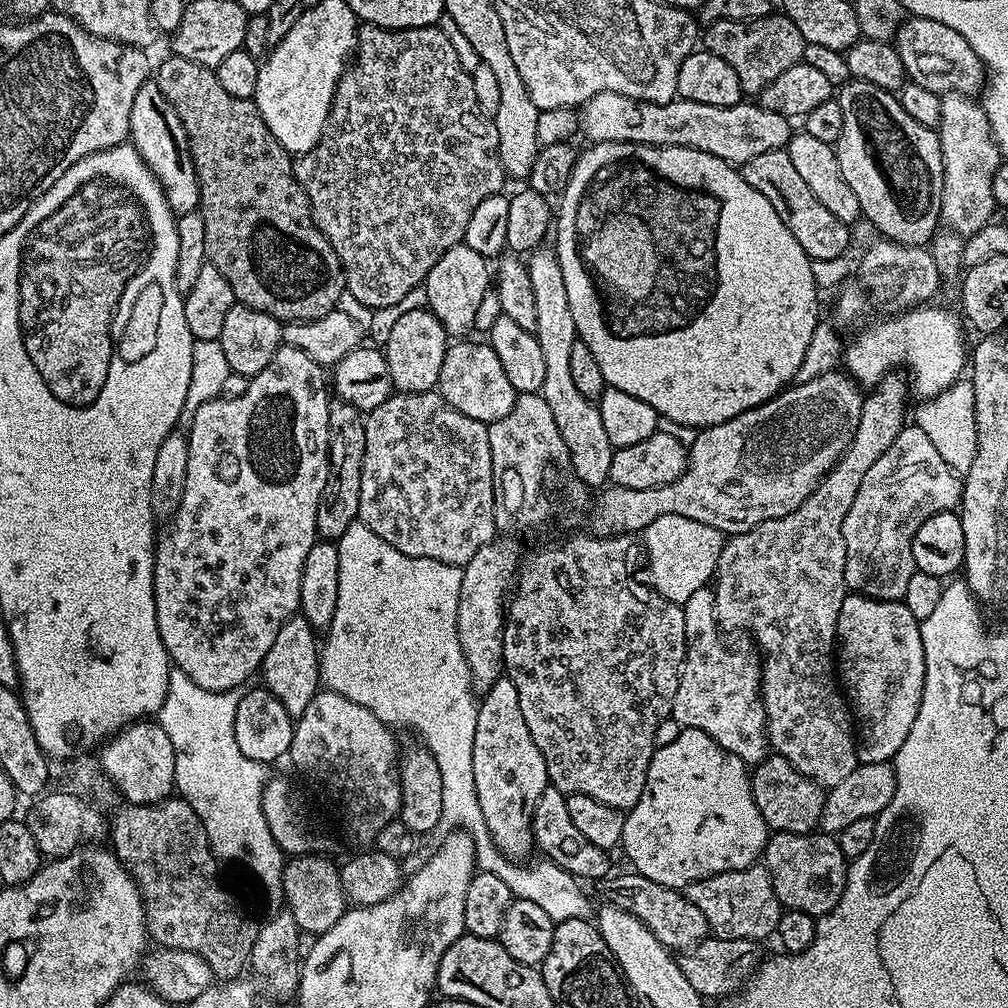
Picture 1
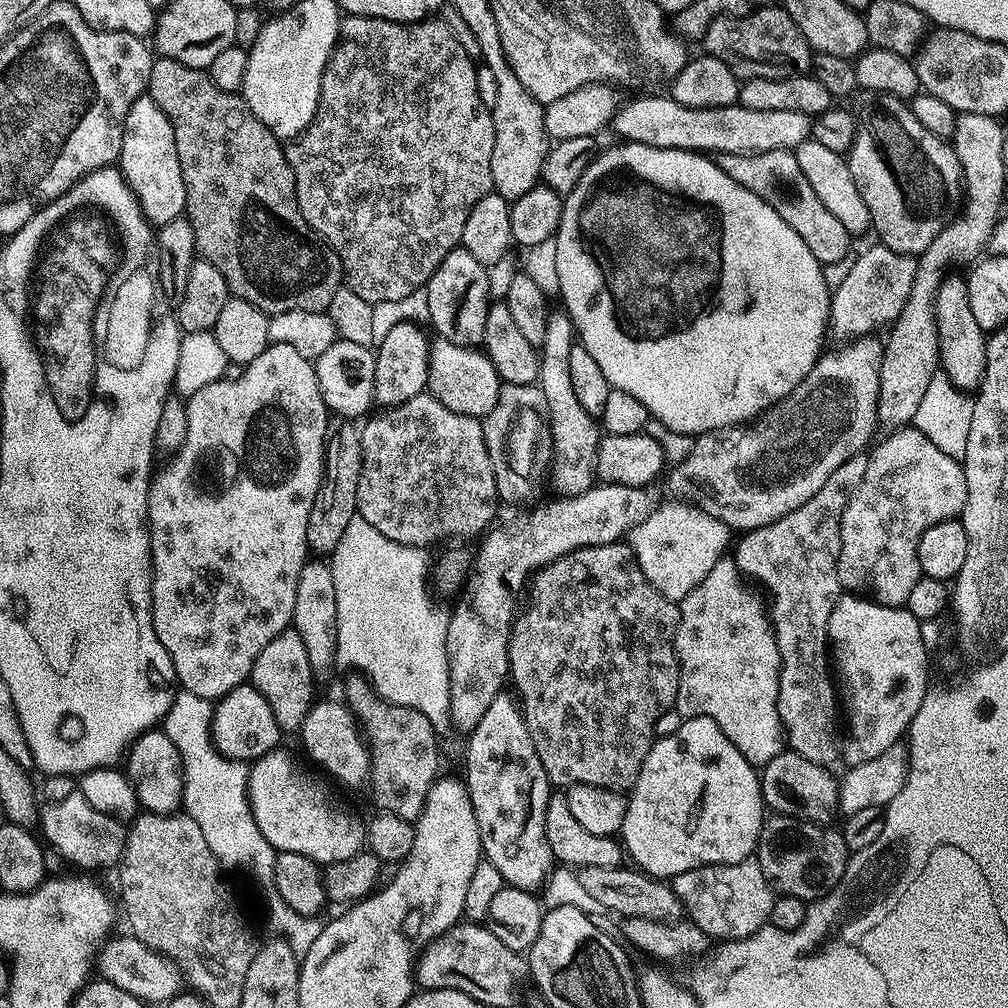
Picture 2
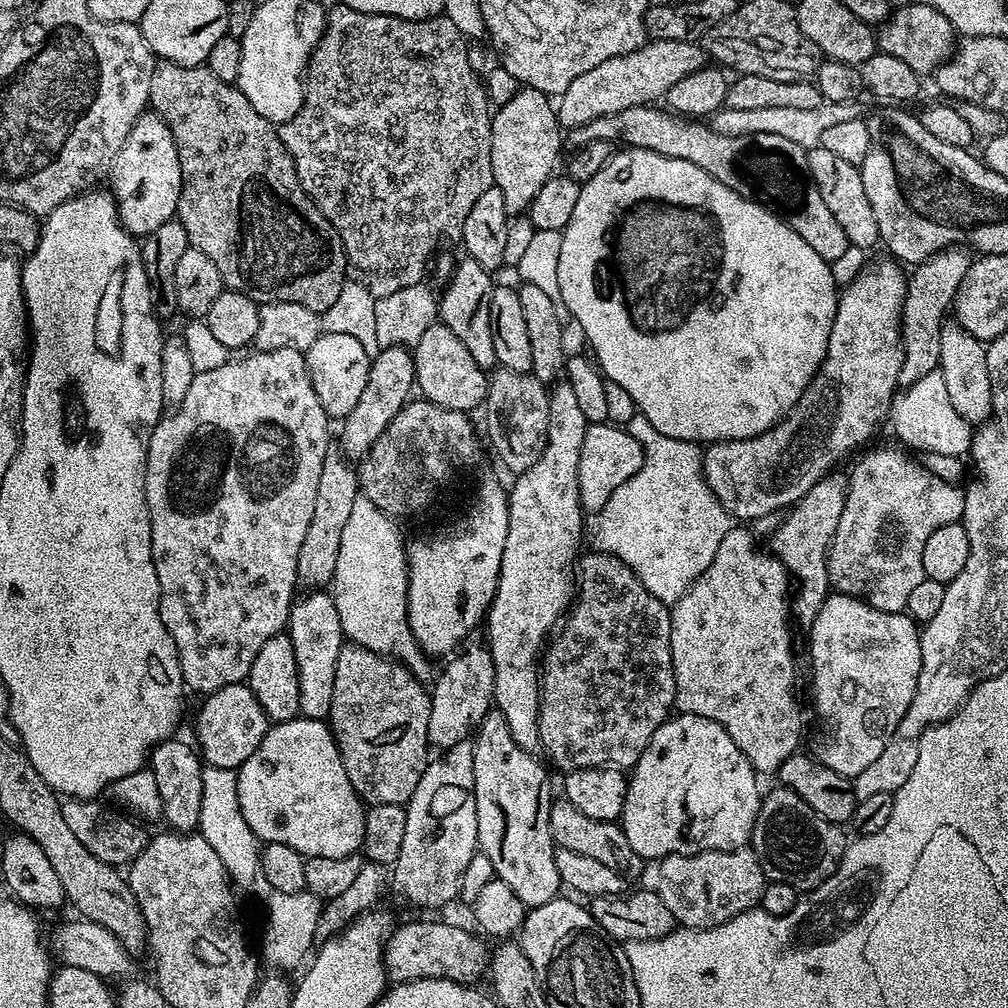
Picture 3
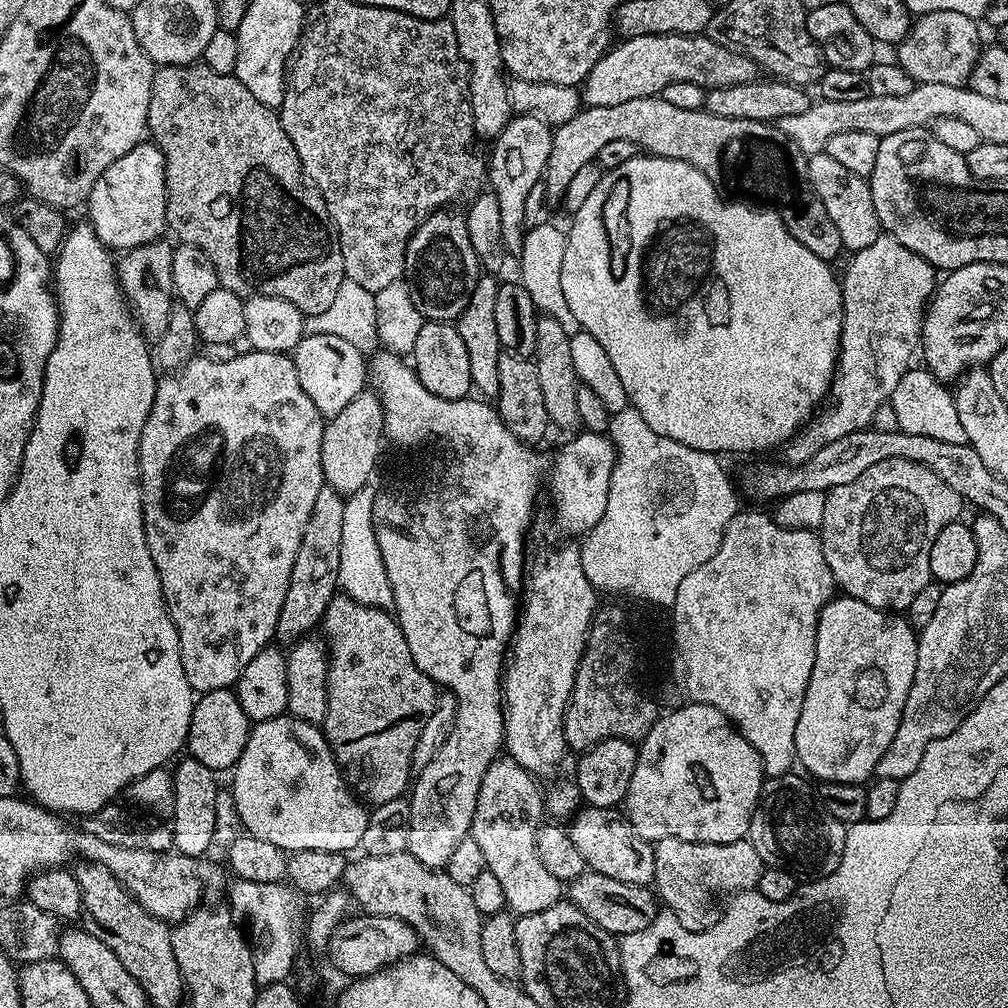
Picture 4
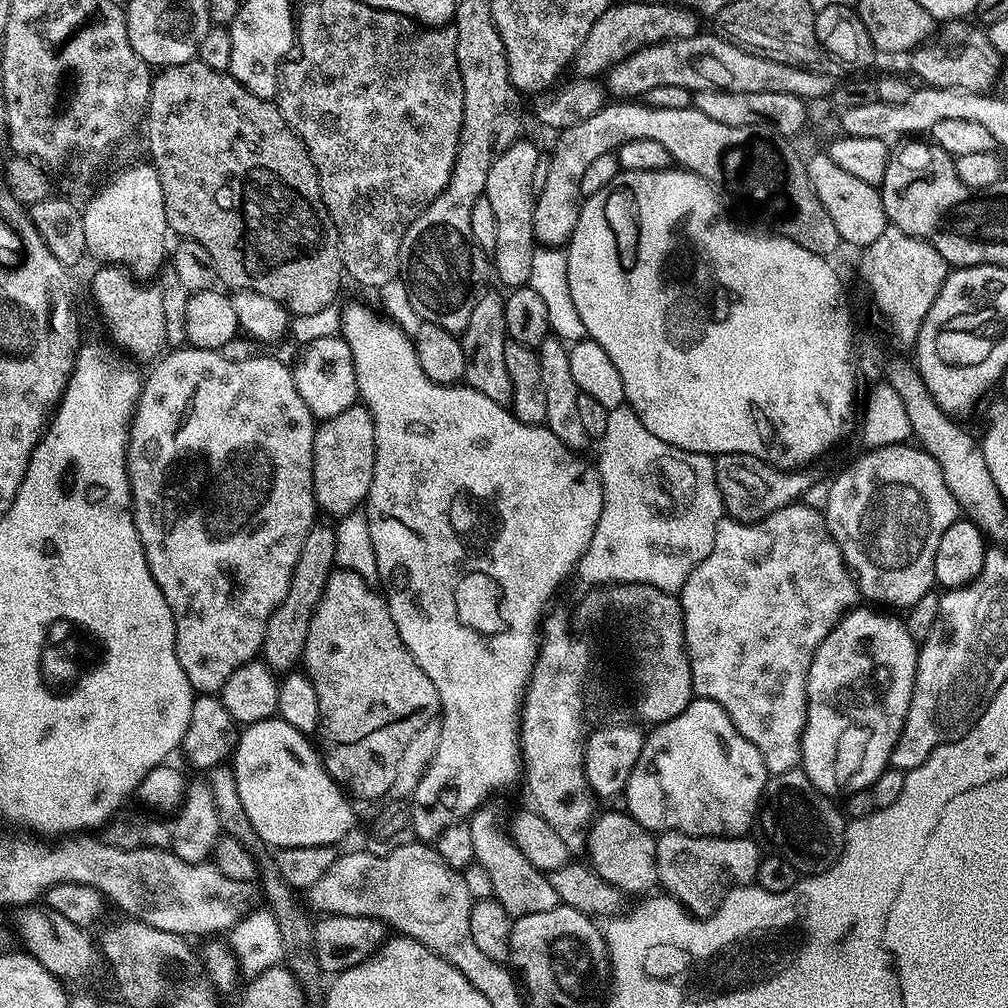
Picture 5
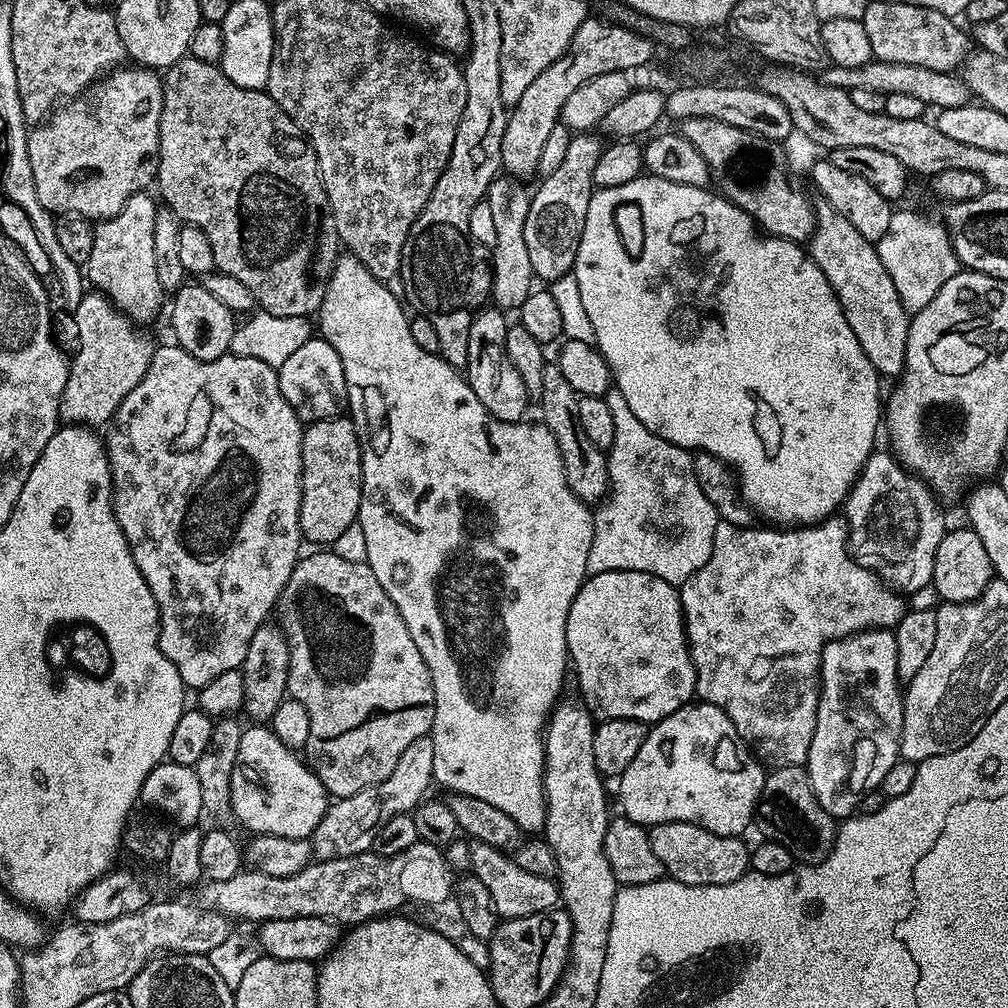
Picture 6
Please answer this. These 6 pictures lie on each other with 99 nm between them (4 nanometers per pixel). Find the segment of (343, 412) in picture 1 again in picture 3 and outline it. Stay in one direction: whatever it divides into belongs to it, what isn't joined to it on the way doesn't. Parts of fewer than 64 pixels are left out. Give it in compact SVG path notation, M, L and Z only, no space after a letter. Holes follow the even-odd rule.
M330 446L322 462L322 475L318 477L318 495L314 497L314 514L306 538L302 538L302 550L298 550L297 581L305 589L320 590L331 585L334 566L338 566L338 546L342 546L342 529L350 518L354 498L361 495L358 472L339 447Z

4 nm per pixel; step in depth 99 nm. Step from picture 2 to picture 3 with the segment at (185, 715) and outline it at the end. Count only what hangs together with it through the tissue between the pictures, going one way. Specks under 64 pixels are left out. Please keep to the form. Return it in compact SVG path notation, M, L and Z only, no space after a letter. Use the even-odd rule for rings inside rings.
M202 767L202 814L200 815L199 835L210 842L210 847L218 858L222 858L224 871L231 883L245 893L250 888L260 888L260 849L262 841L246 826L242 810L238 806L238 786L236 772L230 768Z

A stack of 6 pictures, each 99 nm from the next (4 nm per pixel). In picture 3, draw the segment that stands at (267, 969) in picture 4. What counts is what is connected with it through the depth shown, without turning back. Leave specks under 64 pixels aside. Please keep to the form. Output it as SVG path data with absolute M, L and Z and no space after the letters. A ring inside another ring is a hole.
M265 872L260 874L260 888L250 888L247 895L256 900L266 902L267 923L262 934L262 954L261 961L264 961L278 972L291 972L304 958L311 953L314 943L314 931L318 924L319 915L322 912L323 903L311 892L305 890L299 892L297 896L288 896L276 891L267 882Z

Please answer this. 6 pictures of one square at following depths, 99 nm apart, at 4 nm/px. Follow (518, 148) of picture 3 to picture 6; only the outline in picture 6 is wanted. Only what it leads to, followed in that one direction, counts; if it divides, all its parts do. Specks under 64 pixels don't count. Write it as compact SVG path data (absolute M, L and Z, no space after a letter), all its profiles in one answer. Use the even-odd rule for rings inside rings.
M501 174L488 188L487 202L493 209L494 228L496 229L495 248L492 253L493 297L495 303L504 310L518 310L533 291L534 273L530 266L529 250L526 249L525 224L532 201L529 189L524 189L525 181ZM497 300L497 301L496 301Z

